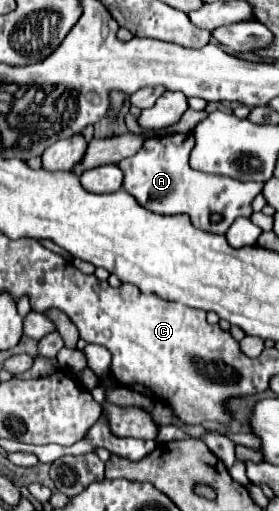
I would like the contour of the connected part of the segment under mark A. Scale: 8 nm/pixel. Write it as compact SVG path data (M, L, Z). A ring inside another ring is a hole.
M175 133L175 135L147 139L133 157L127 157L117 163L123 171L123 189L153 213L163 213L163 215L185 213L191 217L197 229L211 233L225 233L237 217L251 215L251 201L255 195L261 193L263 183L253 183L253 181L241 183L237 179L193 171L187 163L191 147L193 147L191 133L189 135ZM213 211L223 215L223 221L219 225L213 225L209 221L209 213Z

